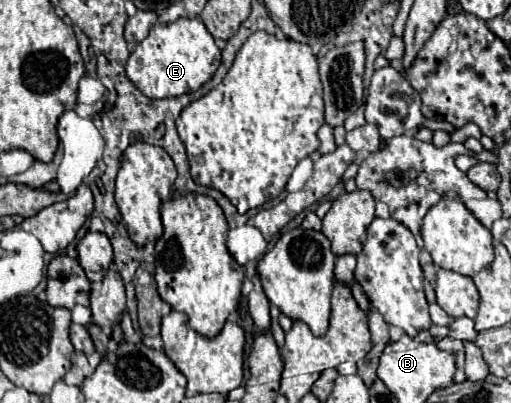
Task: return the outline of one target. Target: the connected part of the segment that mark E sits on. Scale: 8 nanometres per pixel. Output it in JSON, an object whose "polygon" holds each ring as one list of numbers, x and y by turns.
{"polygon":[[180,18,168,26,156,24,136,46,126,64,128,80,148,98,162,100,202,88,220,66,220,48,202,20]]}

